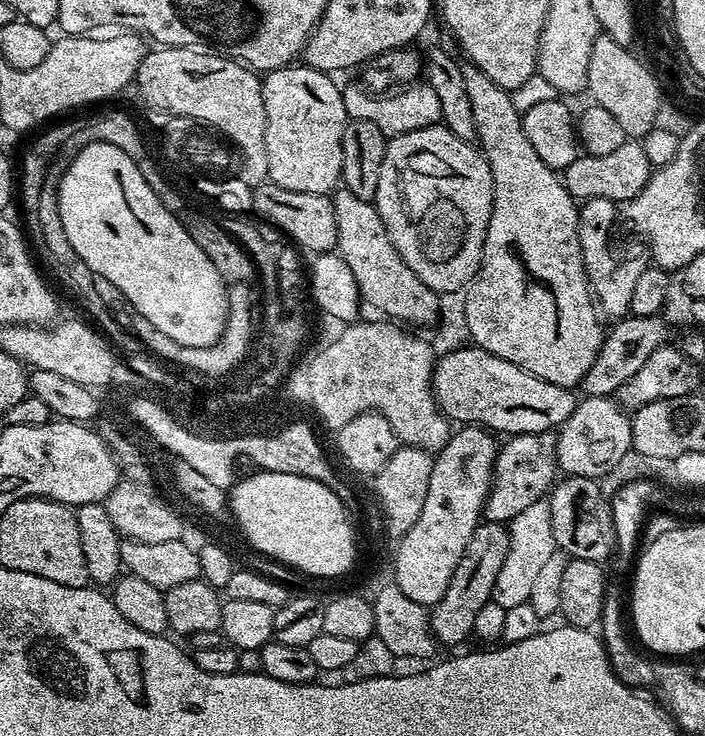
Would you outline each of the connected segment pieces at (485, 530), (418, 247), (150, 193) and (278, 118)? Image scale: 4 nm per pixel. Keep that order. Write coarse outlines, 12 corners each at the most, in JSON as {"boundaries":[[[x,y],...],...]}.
{"boundaries":[[[495,520],[474,534],[430,612],[441,645],[473,635],[510,550]],[[443,126],[384,145],[374,203],[441,294],[480,269],[492,171]],[[96,139],[56,197],[147,326],[210,347],[229,285],[144,169]],[[329,73],[262,80],[268,180],[341,183],[344,94]]]}

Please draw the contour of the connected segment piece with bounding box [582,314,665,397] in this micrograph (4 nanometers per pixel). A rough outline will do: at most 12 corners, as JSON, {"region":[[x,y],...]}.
{"region":[[663,315],[606,332],[584,396],[615,397],[665,343]]}

